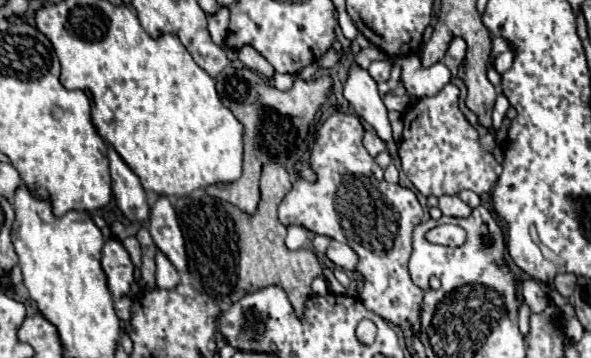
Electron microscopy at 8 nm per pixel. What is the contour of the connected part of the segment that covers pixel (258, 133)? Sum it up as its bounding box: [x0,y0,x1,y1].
[206,65,332,215]

